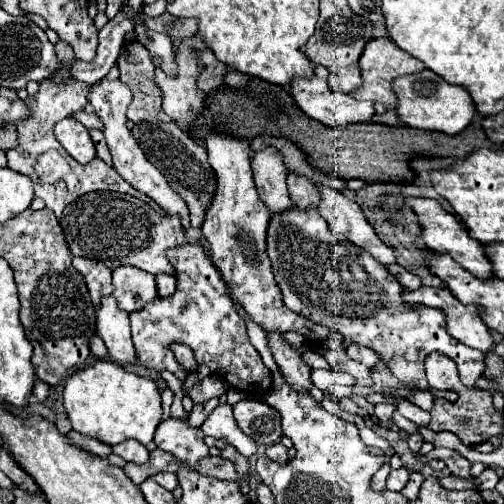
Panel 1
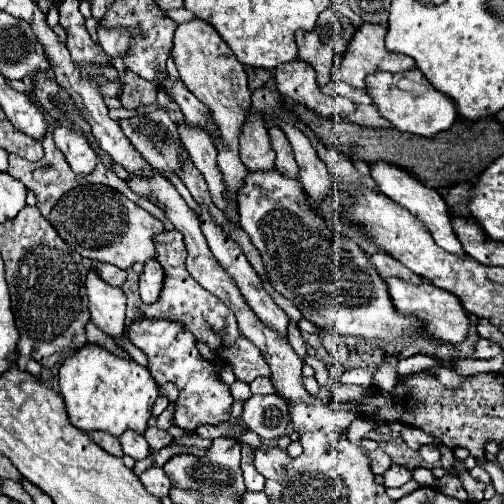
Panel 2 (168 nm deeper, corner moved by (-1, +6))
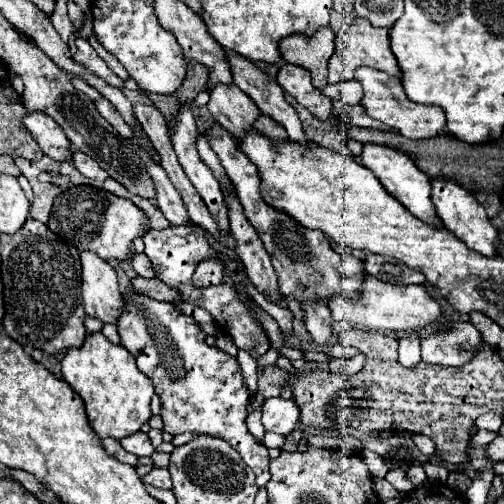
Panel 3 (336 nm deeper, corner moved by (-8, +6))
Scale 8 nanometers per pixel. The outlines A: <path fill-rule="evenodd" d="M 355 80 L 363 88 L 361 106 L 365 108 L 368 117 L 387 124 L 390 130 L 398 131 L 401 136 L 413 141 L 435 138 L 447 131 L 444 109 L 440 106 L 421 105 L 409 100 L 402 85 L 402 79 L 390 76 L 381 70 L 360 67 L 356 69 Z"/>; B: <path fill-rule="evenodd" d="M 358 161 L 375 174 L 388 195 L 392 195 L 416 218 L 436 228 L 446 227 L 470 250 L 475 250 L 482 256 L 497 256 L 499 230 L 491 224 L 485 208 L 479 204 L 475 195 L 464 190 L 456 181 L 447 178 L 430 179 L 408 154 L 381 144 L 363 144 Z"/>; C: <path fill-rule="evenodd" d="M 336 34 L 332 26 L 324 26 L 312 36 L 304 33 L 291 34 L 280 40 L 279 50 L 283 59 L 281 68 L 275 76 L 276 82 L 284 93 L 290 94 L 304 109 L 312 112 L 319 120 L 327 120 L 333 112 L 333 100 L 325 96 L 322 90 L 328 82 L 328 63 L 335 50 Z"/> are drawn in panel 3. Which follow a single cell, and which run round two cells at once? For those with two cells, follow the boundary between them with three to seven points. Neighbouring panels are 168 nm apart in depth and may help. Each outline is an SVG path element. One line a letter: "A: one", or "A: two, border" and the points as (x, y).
A: one
B: two, border (431, 179), (431, 201), (443, 226)
C: two, border (283, 62), (287, 61), (304, 67), (311, 75), (311, 83), (319, 90)

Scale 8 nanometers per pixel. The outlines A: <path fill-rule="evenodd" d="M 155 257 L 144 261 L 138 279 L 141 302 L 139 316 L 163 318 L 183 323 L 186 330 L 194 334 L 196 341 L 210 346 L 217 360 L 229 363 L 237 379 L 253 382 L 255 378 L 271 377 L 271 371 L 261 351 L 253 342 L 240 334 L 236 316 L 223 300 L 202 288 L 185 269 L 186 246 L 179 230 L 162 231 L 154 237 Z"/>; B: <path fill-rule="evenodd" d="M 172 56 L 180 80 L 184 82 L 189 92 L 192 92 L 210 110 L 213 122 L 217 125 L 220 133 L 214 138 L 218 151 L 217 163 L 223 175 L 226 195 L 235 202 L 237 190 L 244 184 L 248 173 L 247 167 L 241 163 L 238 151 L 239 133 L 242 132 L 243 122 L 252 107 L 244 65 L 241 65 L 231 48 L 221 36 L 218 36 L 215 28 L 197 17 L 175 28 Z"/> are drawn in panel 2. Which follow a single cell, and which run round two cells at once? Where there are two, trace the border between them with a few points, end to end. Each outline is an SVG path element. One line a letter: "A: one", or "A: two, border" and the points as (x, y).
A: two, border (154, 259), (164, 274), (162, 287), (156, 300), (152, 303), (142, 303)
B: one

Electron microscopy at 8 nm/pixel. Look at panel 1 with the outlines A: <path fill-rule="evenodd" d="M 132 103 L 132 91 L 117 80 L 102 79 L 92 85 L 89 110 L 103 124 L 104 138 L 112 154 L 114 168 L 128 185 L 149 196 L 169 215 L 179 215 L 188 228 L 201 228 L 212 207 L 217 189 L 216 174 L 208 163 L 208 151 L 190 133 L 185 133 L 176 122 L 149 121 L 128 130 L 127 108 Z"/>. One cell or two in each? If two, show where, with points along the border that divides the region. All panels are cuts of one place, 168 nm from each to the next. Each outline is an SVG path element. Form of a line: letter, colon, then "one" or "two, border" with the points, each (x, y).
A: two, border (131, 130), (145, 157), (187, 206), (191, 226)

